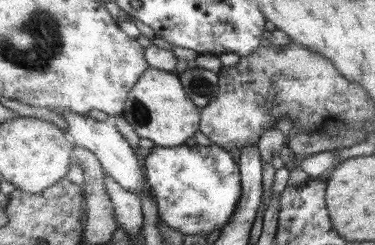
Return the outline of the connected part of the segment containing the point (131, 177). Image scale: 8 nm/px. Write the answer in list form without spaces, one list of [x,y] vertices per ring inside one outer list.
[[[62,109],[55,111],[60,116],[63,116],[68,123],[67,135],[71,138],[75,145],[89,149],[95,154],[102,165],[104,175],[108,175],[114,179],[123,189],[135,193],[137,196],[144,195],[144,183],[146,183],[137,154],[127,143],[127,139],[113,125],[107,124],[105,121],[93,120],[87,115],[79,115],[70,109]]]

